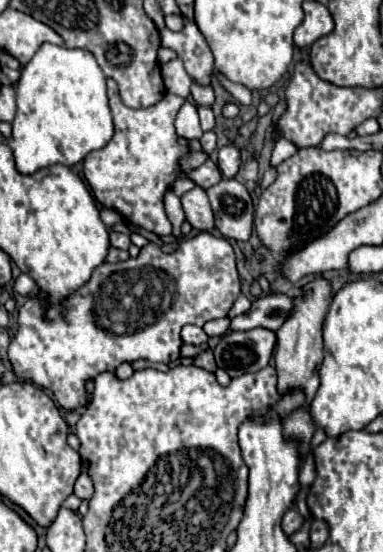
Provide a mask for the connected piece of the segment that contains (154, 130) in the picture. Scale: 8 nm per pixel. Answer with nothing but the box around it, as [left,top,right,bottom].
[84,78,222,236]

